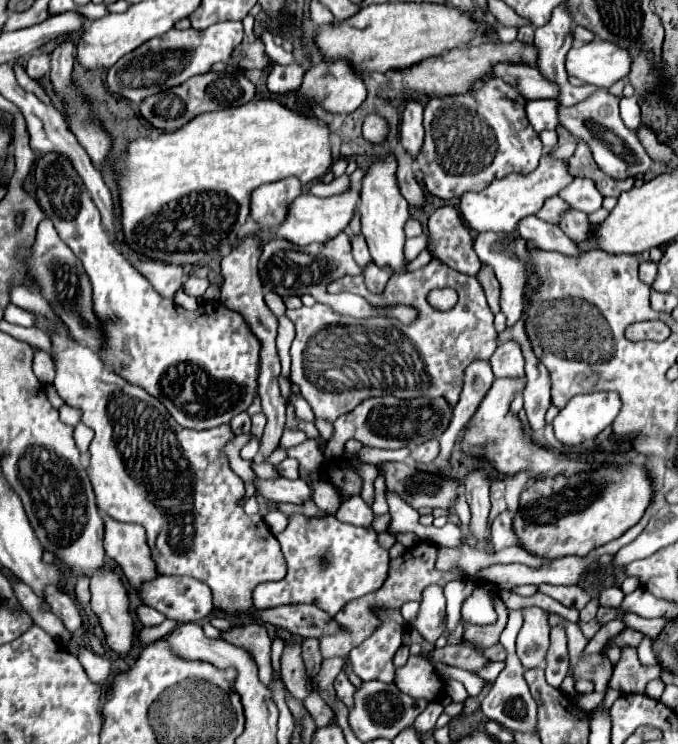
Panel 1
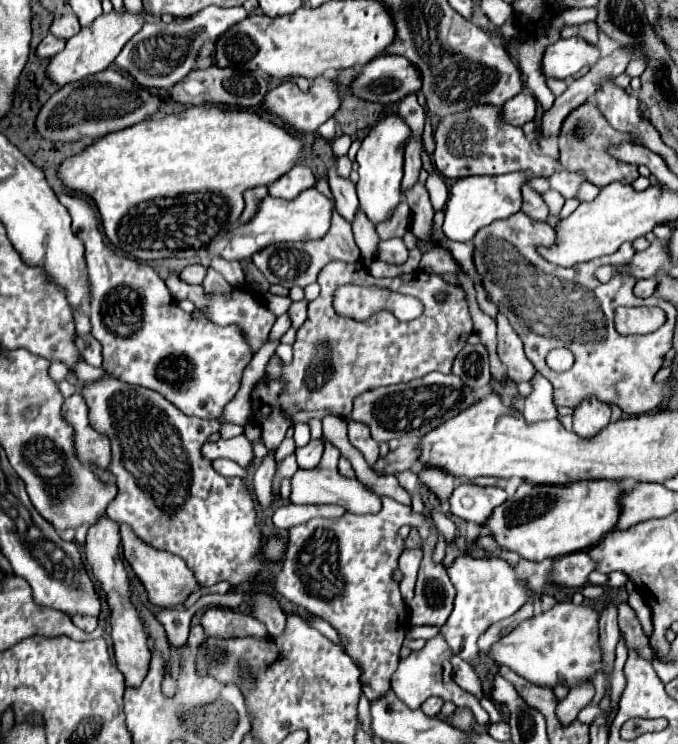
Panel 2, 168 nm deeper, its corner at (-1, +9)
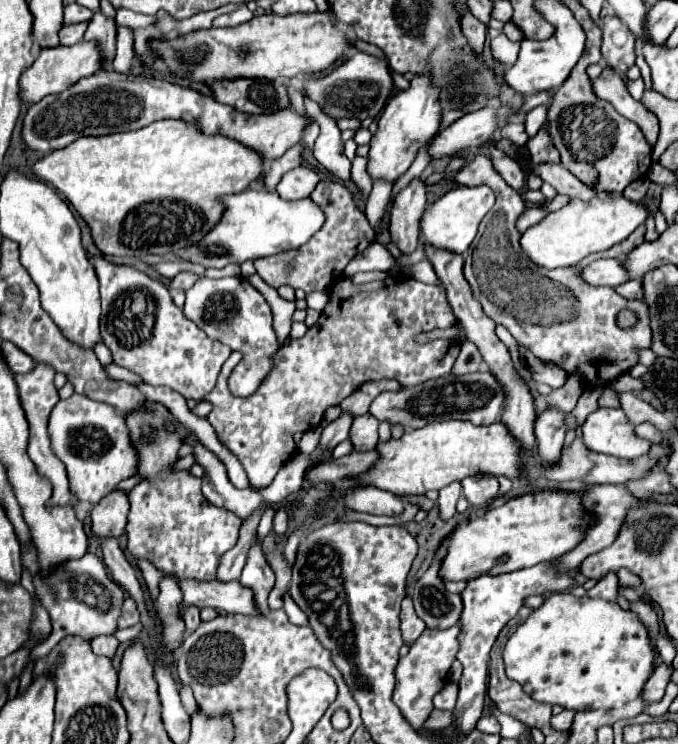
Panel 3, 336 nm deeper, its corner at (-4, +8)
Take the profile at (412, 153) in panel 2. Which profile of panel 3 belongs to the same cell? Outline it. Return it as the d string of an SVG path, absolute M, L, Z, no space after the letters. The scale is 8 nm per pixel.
M415 177L405 189L401 189L391 209L391 241L399 245L403 253L411 253L419 245L419 219L425 213L427 187Z

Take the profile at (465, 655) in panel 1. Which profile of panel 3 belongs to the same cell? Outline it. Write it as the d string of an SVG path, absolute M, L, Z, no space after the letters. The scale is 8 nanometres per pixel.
M565 591L565 595L549 595L545 603L517 627L507 639L503 661L509 679L515 679L533 699L575 711L621 705L641 695L645 681L653 673L653 651L647 629L633 611L623 611L617 603L589 599L587 595L575 599L569 591Z

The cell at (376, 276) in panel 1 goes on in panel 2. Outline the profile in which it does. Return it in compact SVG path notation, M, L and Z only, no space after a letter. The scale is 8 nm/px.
M358 208L358 214L352 222L352 232L354 232L354 238L356 238L356 244L362 252L362 260L364 264L372 264L374 258L376 258L376 246L380 242L376 230L374 230L374 224L366 218L366 214L362 214L362 210Z

